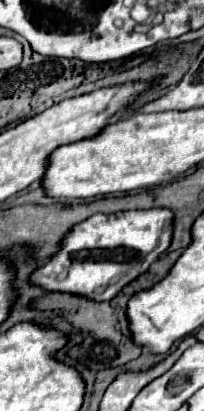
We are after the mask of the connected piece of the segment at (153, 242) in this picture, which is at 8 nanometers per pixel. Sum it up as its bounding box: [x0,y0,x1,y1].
[32,208,174,300]

